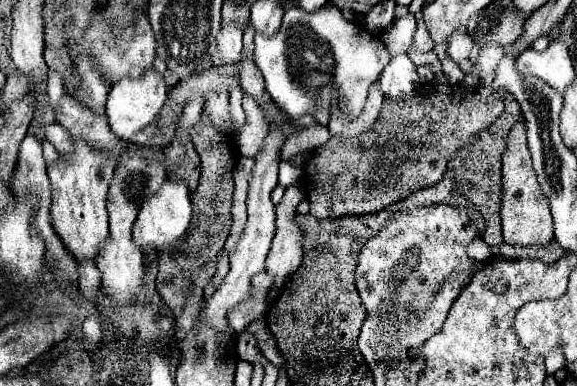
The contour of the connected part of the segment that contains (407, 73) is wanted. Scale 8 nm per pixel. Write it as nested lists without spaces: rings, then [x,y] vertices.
[[[402,52],[392,56],[392,60],[386,64],[384,72],[378,78],[378,84],[388,98],[410,98],[420,84],[416,68],[412,60]]]

